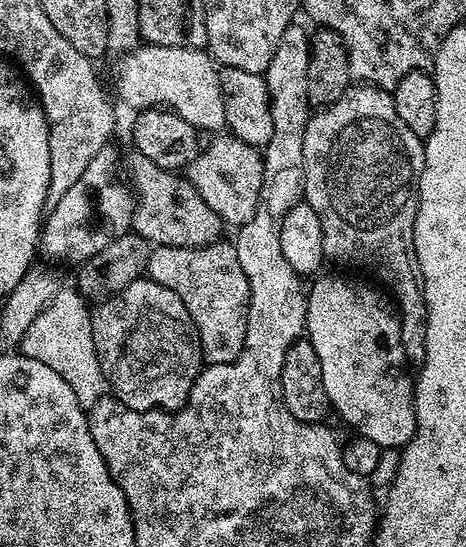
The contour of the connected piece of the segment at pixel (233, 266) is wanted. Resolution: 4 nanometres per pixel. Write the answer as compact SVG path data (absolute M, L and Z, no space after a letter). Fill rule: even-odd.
M219 239L199 249L159 245L150 254L146 273L149 280L180 295L184 307L188 307L188 315L196 323L202 356L209 364L228 363L240 355L248 331L250 288L244 267L240 267L240 259L229 240Z

